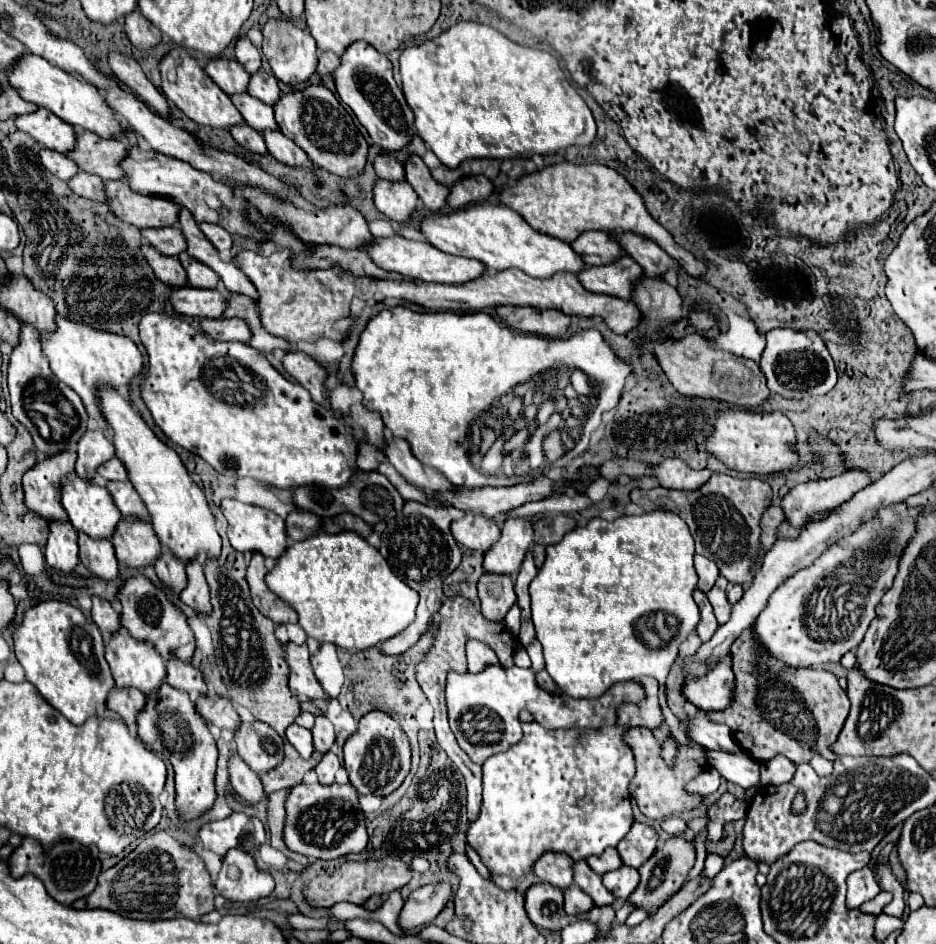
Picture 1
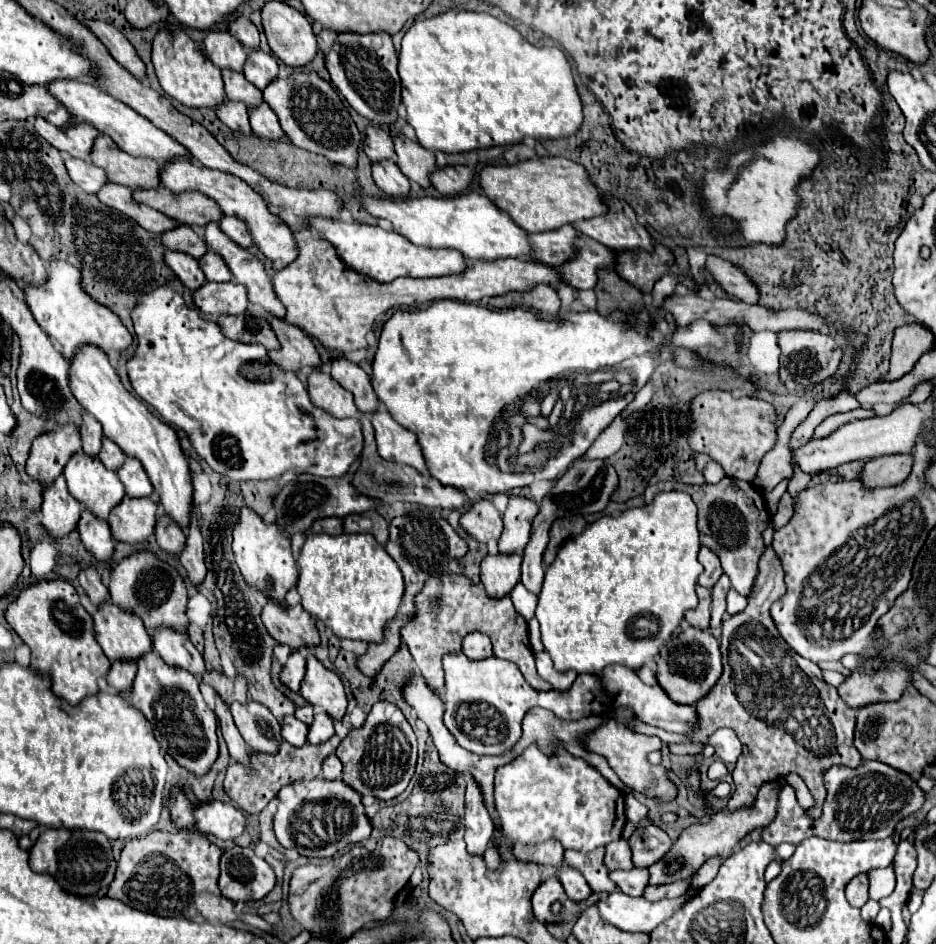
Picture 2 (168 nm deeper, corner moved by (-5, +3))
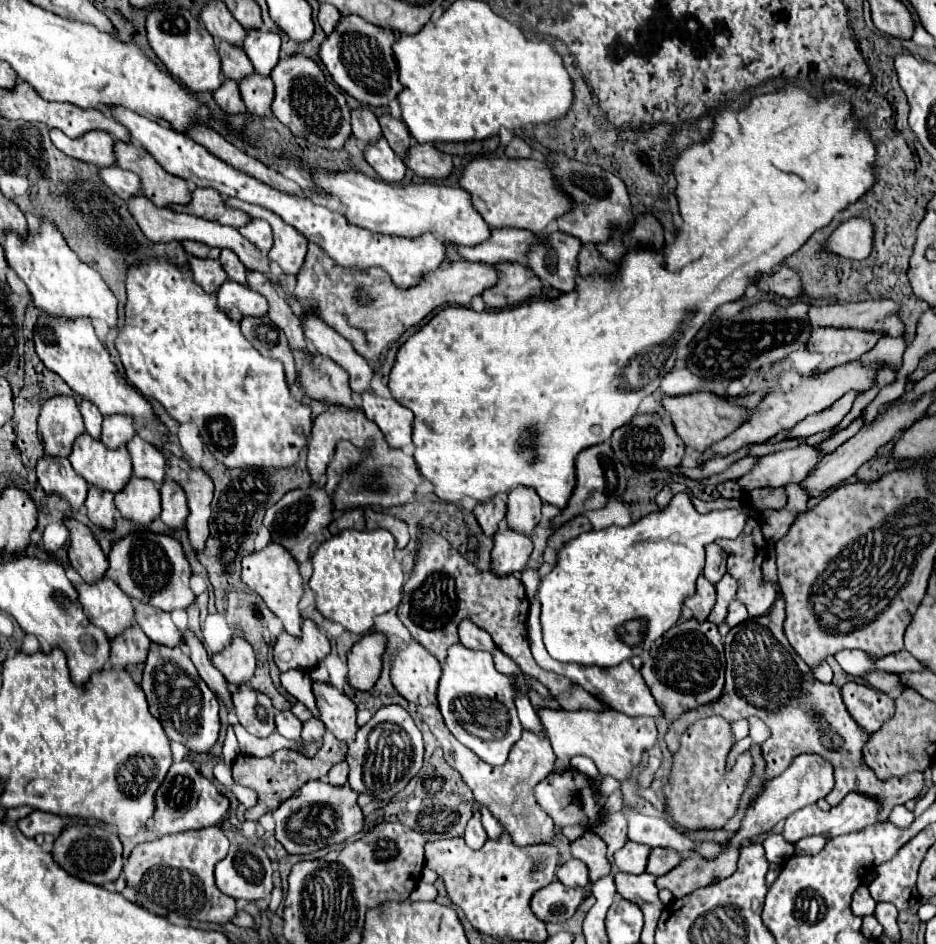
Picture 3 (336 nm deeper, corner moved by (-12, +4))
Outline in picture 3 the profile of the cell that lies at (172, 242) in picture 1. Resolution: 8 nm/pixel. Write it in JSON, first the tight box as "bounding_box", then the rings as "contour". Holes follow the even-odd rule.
{"bounding_box":[183,241,219,259],"contour":[[[183,241],[183,249],[193,255],[193,257],[201,257],[201,259],[217,259],[219,257],[219,249],[217,247],[209,247],[205,243],[197,243],[197,241]]]}

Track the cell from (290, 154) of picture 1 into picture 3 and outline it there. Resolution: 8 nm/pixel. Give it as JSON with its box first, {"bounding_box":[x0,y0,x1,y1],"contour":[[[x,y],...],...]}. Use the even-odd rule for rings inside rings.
{"bounding_box":[239,73,273,117],"contour":[[[251,73],[251,77],[243,79],[239,83],[241,99],[247,107],[247,111],[263,117],[271,111],[271,101],[273,101],[273,81],[269,77],[259,77],[259,73]]]}

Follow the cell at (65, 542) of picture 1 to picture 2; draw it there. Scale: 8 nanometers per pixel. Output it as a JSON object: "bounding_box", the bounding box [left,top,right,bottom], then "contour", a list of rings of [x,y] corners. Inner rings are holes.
{"bounding_box":[40,476,82,540],"contour":[[[64,476],[56,478],[56,482],[44,490],[44,502],[40,514],[42,514],[42,524],[46,526],[48,534],[54,540],[60,540],[62,536],[76,530],[82,506],[78,500],[70,496]]]}

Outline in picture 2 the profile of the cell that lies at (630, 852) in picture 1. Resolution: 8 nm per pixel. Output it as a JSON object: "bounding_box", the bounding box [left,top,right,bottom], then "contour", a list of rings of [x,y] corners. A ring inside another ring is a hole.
{"bounding_box":[628,824,672,868],"contour":[[[650,824],[646,828],[638,828],[628,838],[628,844],[632,850],[634,866],[648,868],[670,850],[672,840],[668,838],[668,834],[662,828],[658,828],[656,824]]]}

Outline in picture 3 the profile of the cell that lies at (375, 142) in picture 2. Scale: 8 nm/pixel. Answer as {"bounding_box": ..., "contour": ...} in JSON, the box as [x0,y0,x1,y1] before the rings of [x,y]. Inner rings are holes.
{"bounding_box":[351,107,381,145],"contour":[[[357,107],[351,109],[351,127],[353,127],[353,135],[361,145],[367,145],[371,141],[375,141],[377,137],[381,137],[381,127],[377,117],[373,115],[371,109],[367,107]]]}

